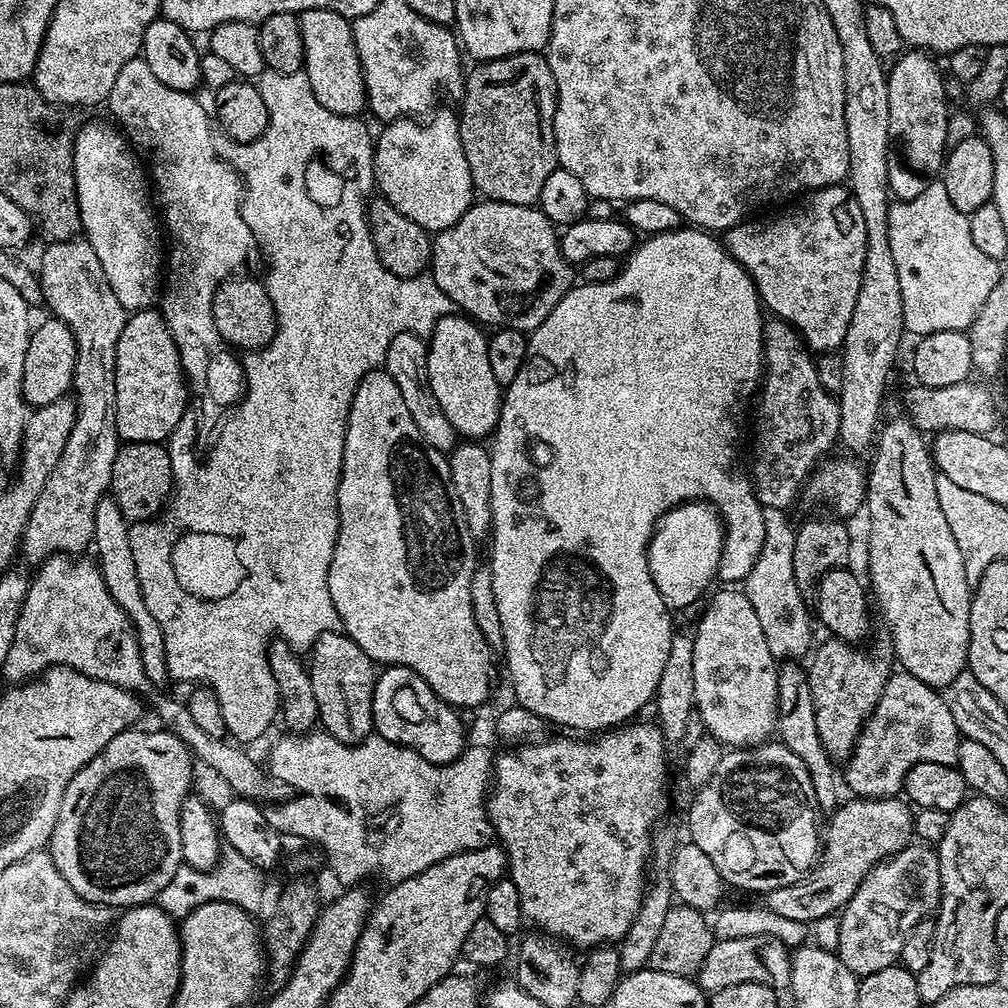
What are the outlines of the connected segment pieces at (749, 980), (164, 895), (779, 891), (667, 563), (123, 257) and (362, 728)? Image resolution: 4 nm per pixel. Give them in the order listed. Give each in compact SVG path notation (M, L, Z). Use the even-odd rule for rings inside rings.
M772 934L734 940L717 939L710 954L706 954L706 962L702 962L698 983L708 994L739 984L761 984L777 990L787 989L792 983L790 948Z
M225 847L221 851L216 865L211 869L198 870L182 864L179 870L175 872L174 878L159 892L156 899L157 905L168 915L181 915L183 913L182 908L187 909L189 907L188 894L192 893L195 903L224 901L230 902L247 912L259 913L258 910L264 900L264 888L262 878L256 867L258 866L249 860L247 856L234 848Z
M852 798L849 804L841 803L831 813L832 821L822 832L822 851L810 875L798 884L775 888L763 897L763 907L796 924L811 925L812 920L835 917L850 902L877 864L913 843L913 809L903 799Z
M679 504L660 517L648 544L648 565L654 586L658 586L658 594L662 594L665 606L670 610L688 608L704 591L707 593L713 587L712 579L723 556L726 556L726 525L711 504Z
M111 123L108 124L88 124L85 128L83 125L77 131L76 140L72 143L72 173L76 179L83 235L88 244L94 246L94 254L98 254L102 270L106 270L106 282L110 282L110 290L114 290L118 302L122 302L125 313L131 314L157 303L158 293L162 288L162 228L158 223L157 213L156 216L152 213L154 200L153 197L152 200L148 197L150 180L141 157L130 147L123 131L117 130Z
M343 631L327 632L316 639L310 649L310 682L314 686L314 699L318 702L318 724L335 740L343 744L361 744L373 735L372 703L378 677L378 668Z

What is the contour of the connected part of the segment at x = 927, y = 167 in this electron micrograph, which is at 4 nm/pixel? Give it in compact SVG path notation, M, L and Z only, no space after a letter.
M908 50L888 72L890 134L895 155L900 155L897 164L895 161L888 165L888 186L900 202L916 200L918 194L929 191L932 179L941 175L944 166L950 107L944 97L944 76L931 59L935 60L927 51Z

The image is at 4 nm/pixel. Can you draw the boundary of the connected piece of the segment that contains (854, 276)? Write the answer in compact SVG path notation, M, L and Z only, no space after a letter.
M844 184L819 188L800 203L795 205L797 208L793 212L777 220L749 218L735 224L723 233L722 243L752 277L763 307L769 313L772 311L773 317L787 320L799 329L813 353L831 353L844 343L858 300L859 287L862 286L863 264L866 262L868 246L866 218L862 218L862 206L858 206L858 198L854 198L851 187Z

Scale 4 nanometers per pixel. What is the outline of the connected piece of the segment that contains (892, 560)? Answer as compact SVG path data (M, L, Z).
M901 418L901 420L892 420L888 425L881 427L878 432L878 439L874 444L876 457L872 460L872 468L868 472L868 495L866 497L866 513L868 512L868 576L870 581L870 592L874 597L874 604L880 607L880 612L884 615L886 623L892 627L890 639L892 642L892 650L895 659L898 661L899 667L903 671L913 675L914 678L920 679L932 689L943 690L948 684L954 682L958 674L967 669L968 666L968 647L970 646L970 606L974 595L974 588L968 582L966 569L962 562L961 551L954 540L953 531L946 522L946 515L942 510L942 493L936 485L938 481L938 473L936 465L932 459L929 441L926 439L925 433L921 432L911 420Z

